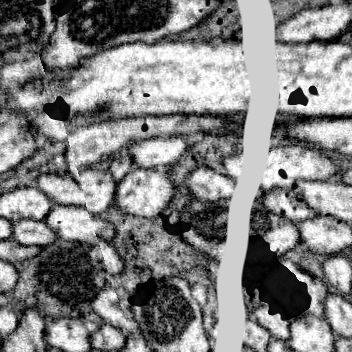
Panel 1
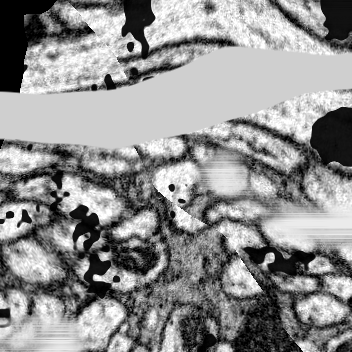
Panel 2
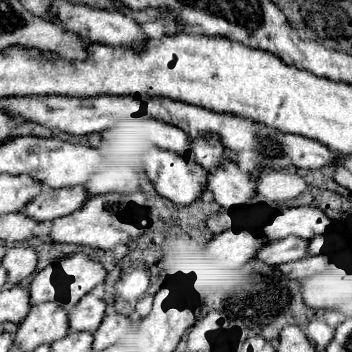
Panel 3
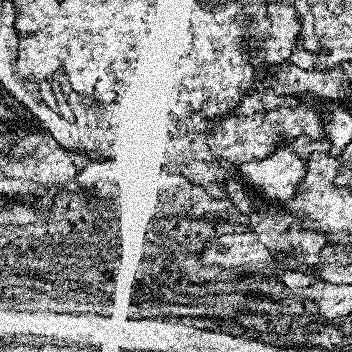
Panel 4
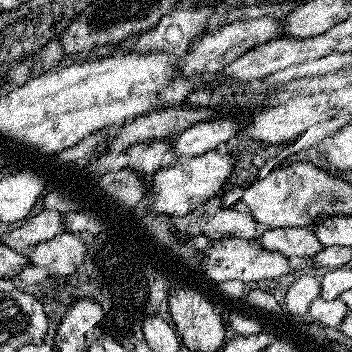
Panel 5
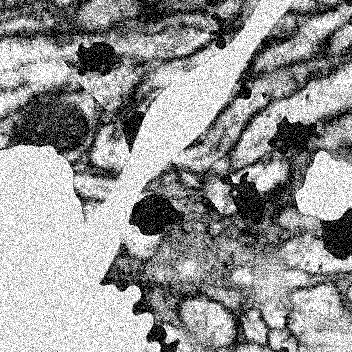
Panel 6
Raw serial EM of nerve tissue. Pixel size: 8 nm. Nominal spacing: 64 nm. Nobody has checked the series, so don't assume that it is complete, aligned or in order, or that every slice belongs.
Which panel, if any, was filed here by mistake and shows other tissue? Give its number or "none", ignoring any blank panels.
4

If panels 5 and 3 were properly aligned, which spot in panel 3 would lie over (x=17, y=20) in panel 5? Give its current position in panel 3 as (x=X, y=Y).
(x=327, y=19)

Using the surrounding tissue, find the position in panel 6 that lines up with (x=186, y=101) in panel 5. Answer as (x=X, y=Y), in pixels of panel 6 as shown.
(x=226, y=120)

